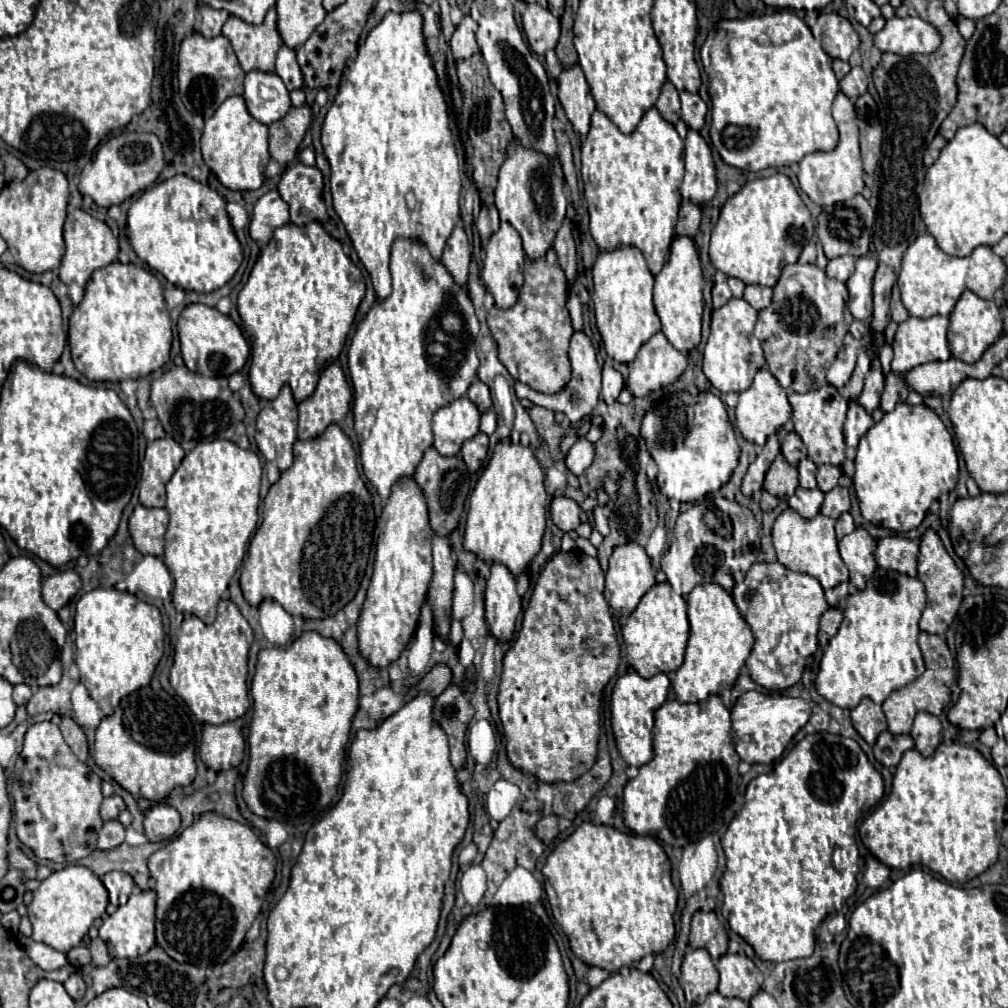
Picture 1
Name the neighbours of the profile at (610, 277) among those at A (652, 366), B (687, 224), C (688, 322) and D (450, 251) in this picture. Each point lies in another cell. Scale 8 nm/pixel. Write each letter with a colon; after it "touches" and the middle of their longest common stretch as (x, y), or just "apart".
A: touches (642, 344)
B: apart
C: touches (654, 305)
D: apart

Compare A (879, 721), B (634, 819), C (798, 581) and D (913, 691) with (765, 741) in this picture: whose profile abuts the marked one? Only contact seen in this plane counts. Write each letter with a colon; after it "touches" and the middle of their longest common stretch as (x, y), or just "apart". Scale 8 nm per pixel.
A: apart
B: touches (733, 736)
C: touches (771, 691)
D: apart

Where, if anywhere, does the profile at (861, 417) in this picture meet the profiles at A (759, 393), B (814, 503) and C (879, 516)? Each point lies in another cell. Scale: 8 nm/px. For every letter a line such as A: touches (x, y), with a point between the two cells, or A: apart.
A: apart
B: apart
C: touches (863, 434)

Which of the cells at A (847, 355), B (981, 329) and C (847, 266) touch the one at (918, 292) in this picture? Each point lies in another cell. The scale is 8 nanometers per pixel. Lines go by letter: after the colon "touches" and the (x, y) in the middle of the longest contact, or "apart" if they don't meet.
A: apart
B: touches (974, 294)
C: apart

